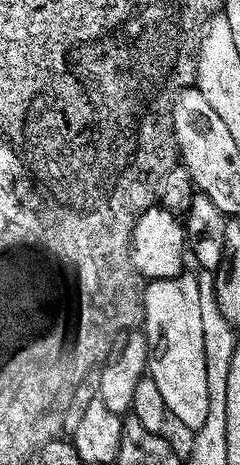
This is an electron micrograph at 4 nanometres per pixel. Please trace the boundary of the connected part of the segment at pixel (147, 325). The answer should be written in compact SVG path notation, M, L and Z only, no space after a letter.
M189 270L182 271L175 278L150 280L141 292L141 315L143 317L143 335L145 349L149 352L147 376L153 379L165 408L188 430L203 426L207 420L207 362L203 354L203 317L199 315L198 277Z

